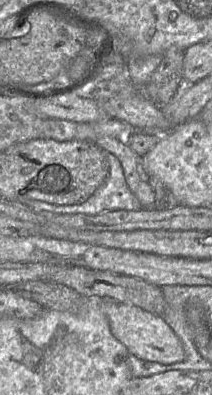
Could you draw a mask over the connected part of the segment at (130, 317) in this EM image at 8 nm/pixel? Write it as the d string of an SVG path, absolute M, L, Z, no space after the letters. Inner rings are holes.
M105 300L102 309L109 321L112 335L127 348L130 354L141 360L160 364L174 364L184 360L185 353L180 339L162 317L137 306L113 300Z

